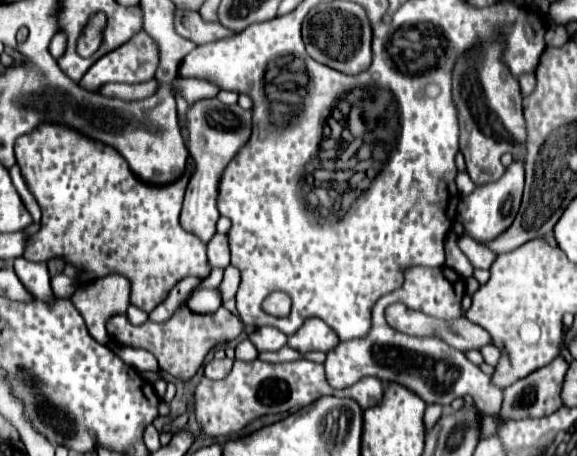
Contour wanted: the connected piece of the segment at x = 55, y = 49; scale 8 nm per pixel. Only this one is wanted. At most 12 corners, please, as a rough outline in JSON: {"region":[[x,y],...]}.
{"region":[[56,32],[50,54],[58,60],[66,50],[66,34]]}

